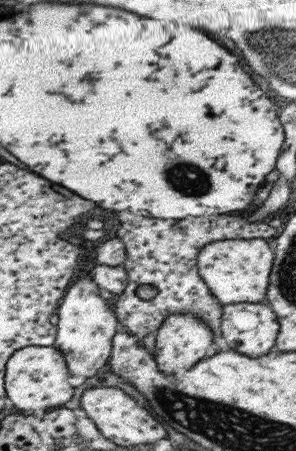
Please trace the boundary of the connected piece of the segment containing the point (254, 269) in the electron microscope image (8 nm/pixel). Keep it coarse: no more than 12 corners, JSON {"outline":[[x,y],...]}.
{"outline":[[261,238],[209,242],[196,266],[221,305],[259,303],[273,253]]}

